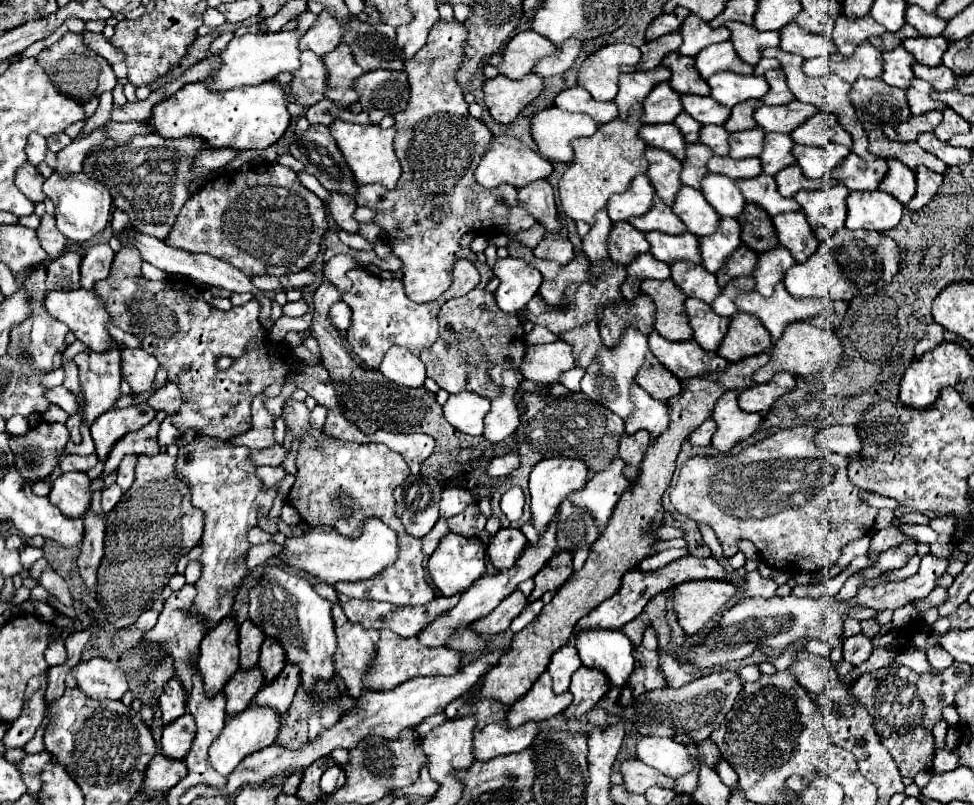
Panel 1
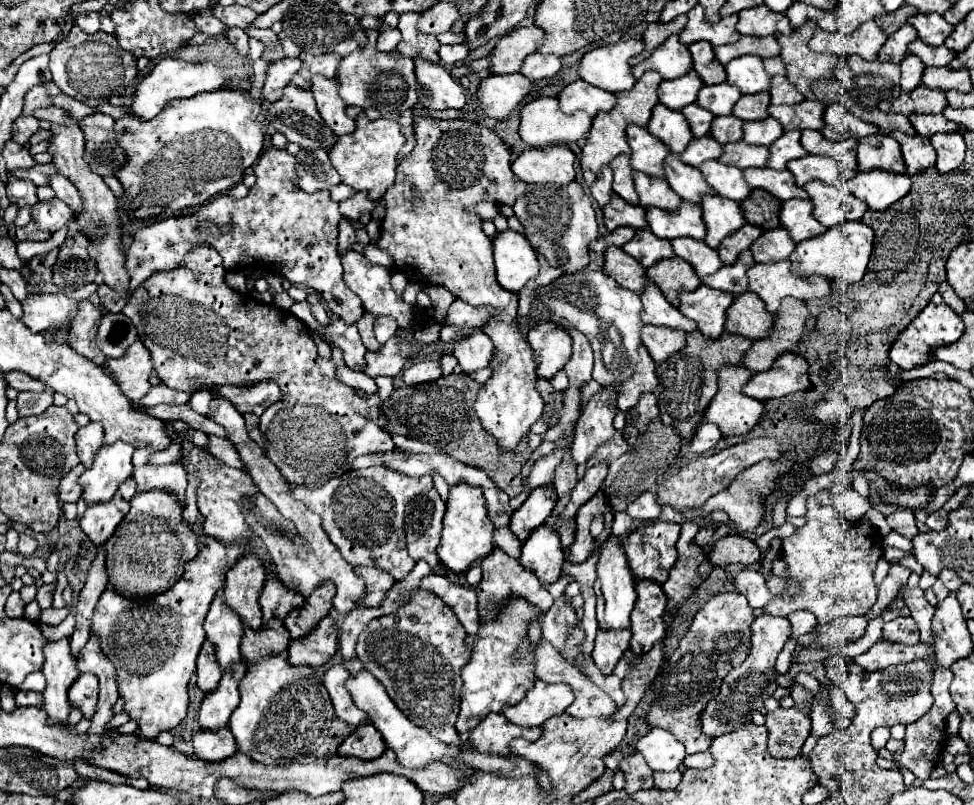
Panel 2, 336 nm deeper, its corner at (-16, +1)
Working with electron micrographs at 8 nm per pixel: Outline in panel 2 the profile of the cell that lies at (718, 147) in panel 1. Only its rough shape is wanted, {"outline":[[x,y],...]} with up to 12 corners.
{"outline":[[714,117],[710,135],[718,143],[742,141],[742,119]]}

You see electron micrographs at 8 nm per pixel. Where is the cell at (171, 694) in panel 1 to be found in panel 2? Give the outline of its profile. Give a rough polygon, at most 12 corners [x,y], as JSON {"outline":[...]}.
{"outline":[[204,641],[198,655],[202,693],[216,691],[220,667],[212,659],[212,645]]}

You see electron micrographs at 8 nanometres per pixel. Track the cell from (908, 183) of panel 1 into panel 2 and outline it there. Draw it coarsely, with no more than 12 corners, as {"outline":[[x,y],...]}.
{"outline":[[890,133],[902,147],[908,177],[936,165],[930,139]]}

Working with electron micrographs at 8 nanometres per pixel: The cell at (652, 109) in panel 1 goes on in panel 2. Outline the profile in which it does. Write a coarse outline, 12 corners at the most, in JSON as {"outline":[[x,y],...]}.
{"outline":[[696,71],[662,81],[658,99],[672,111],[696,101]]}

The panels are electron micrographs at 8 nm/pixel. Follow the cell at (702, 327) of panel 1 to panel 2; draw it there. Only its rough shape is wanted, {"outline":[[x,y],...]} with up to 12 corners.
{"outline":[[700,285],[680,293],[680,313],[710,339],[724,331],[734,295]]}

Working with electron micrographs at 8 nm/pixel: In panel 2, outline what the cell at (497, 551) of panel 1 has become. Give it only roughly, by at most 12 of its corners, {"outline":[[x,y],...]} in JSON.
{"outline":[[552,487],[530,491],[514,511],[510,529],[524,543],[552,515]]}

